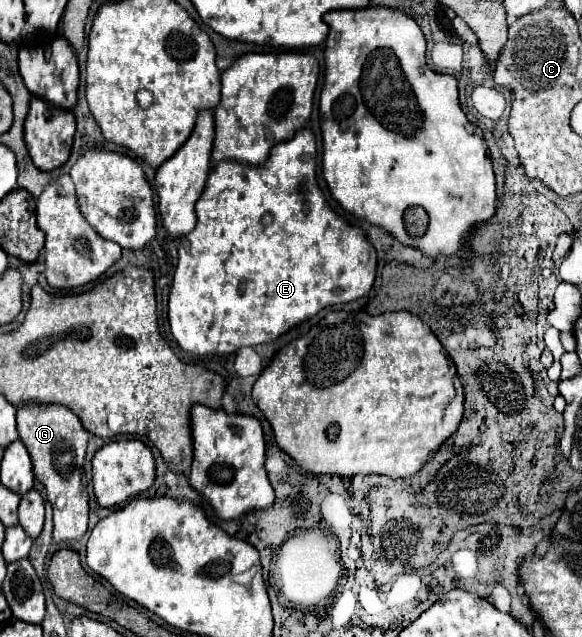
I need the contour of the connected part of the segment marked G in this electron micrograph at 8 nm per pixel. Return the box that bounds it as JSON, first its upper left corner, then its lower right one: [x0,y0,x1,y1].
[17,405,89,545]

